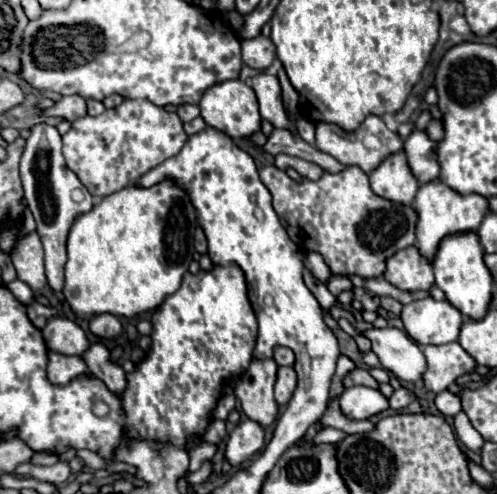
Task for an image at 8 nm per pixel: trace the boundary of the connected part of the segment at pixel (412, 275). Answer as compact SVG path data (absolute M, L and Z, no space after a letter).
M414 246L396 252L388 258L384 278L400 290L428 290L434 284L432 266L418 254Z

